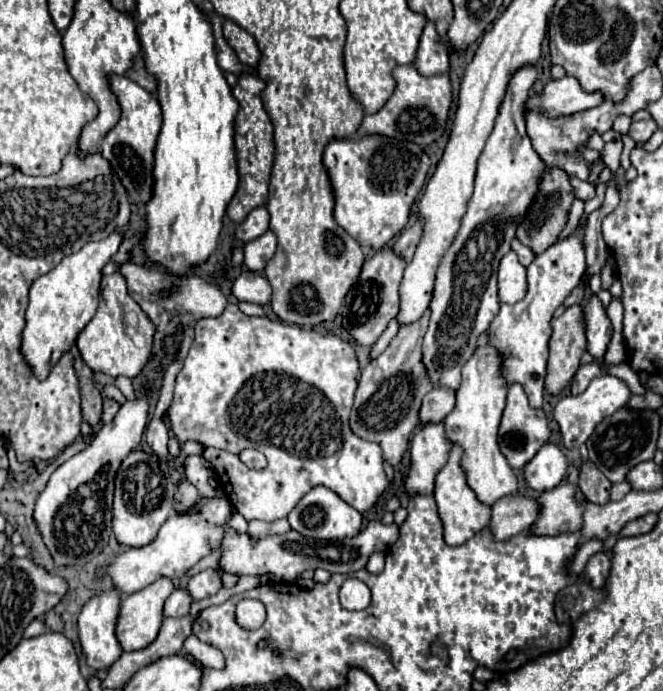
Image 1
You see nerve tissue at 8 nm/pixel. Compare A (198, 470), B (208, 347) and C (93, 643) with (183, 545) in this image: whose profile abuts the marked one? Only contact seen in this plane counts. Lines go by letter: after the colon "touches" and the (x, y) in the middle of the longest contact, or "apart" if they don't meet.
A: touches (213, 496)
B: touches (230, 502)
C: touches (119, 590)

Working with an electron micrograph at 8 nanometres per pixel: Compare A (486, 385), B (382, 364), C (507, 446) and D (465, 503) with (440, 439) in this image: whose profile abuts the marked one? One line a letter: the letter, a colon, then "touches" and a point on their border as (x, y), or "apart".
A: touches (446, 433)
B: touches (410, 436)
C: apart
D: touches (440, 469)

